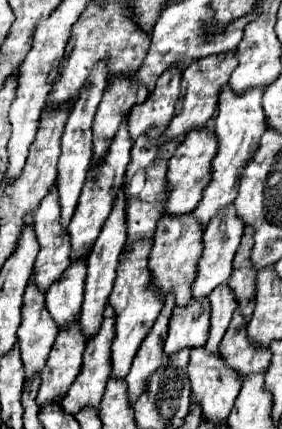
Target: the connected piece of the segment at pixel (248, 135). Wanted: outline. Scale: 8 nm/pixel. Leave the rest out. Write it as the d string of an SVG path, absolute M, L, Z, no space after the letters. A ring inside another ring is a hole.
M229 84L221 88L221 98L219 98L219 110L215 118L215 134L219 138L219 152L213 160L213 176L211 182L207 184L201 202L197 208L191 212L195 218L199 218L205 226L209 224L211 216L217 214L219 210L227 208L233 204L237 198L237 188L239 188L239 176L245 164L253 158L259 140L265 132L265 112L261 110L261 98L265 90L249 90L249 94L233 94L229 90Z

